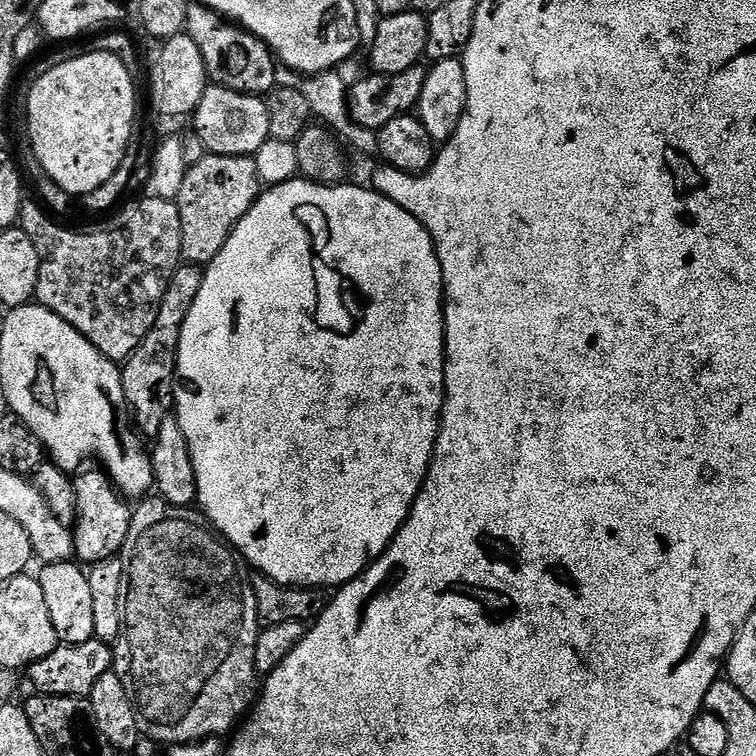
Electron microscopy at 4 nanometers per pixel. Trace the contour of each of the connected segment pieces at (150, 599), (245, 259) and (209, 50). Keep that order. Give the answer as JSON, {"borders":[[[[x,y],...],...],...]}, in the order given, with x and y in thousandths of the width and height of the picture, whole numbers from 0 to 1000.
{"borders":[[[[196,659],[181,667],[185,668],[179,668],[175,689],[172,690],[172,706],[167,706],[167,717],[161,731],[164,743],[161,813],[164,817],[163,835],[167,837],[167,847],[169,841],[169,857],[175,861],[176,901],[173,899],[173,903],[177,906],[177,930],[180,946],[185,948],[185,967],[194,978],[197,974],[198,978],[208,979],[212,984],[222,984],[221,987],[255,984],[263,979],[275,979],[280,974],[300,975],[308,967],[307,958],[302,954],[302,921],[311,918],[312,905],[320,905],[325,899],[333,905],[341,898],[339,877],[336,876],[336,860],[347,835],[347,827],[341,812],[341,796],[336,791],[336,780],[332,771],[323,769],[321,772],[317,769],[317,757],[312,753],[313,737],[310,734],[308,726],[300,718],[287,713],[274,697],[270,697],[271,700],[263,698],[262,694],[242,688],[238,684],[242,681],[238,680],[221,683],[216,677],[220,668],[210,659]]],[[[388,235],[376,243],[362,243],[353,251],[345,253],[344,261],[339,263],[329,280],[312,295],[299,325],[294,325],[291,335],[280,343],[279,349],[270,354],[267,384],[262,384],[262,394],[257,394],[257,405],[251,405],[251,415],[246,415],[233,475],[230,549],[238,561],[241,574],[246,574],[246,585],[251,590],[251,606],[257,611],[262,672],[275,681],[276,690],[274,692],[319,737],[323,734],[339,750],[337,755],[343,761],[356,762],[362,770],[389,778],[448,779],[468,765],[480,762],[483,754],[515,725],[526,701],[538,690],[542,675],[556,652],[556,644],[561,642],[561,635],[566,630],[566,619],[571,614],[571,599],[577,595],[577,581],[582,573],[582,549],[587,545],[587,369],[574,320],[561,303],[561,296],[553,294],[548,283],[532,278],[532,272],[526,272],[516,262],[511,262],[491,247],[470,249],[468,245],[460,242],[415,243],[410,238]]],[[[269,3],[249,5],[246,46],[262,56],[262,66],[267,66],[275,103],[282,112],[345,130],[353,128],[354,123],[366,115],[368,81],[360,67],[336,44],[298,26],[282,11],[274,11]]]]}

